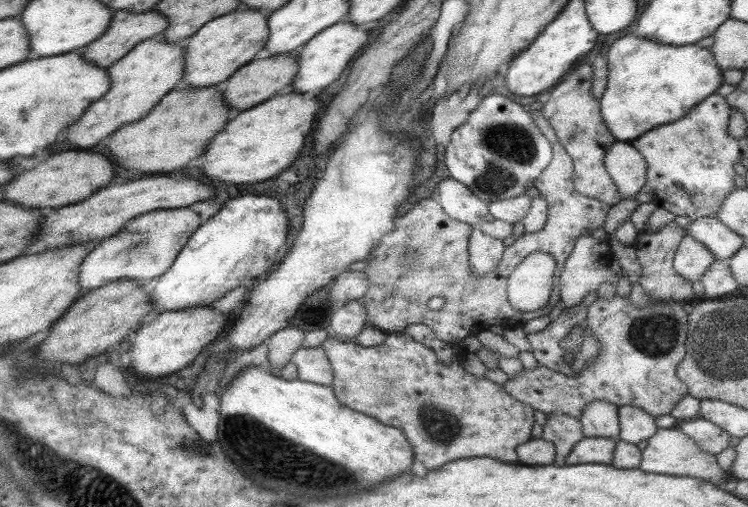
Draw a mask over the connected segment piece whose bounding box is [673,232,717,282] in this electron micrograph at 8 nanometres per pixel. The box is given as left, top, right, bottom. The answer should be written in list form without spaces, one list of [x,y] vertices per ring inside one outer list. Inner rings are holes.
[[[687,232],[676,251],[673,267],[686,280],[696,282],[696,280],[701,280],[708,267],[716,259],[702,242]]]

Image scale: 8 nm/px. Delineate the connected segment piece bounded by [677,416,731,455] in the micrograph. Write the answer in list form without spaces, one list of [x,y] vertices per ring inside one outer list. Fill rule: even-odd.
[[[701,416],[686,420],[677,428],[693,438],[702,450],[710,454],[718,455],[729,447],[731,434]]]

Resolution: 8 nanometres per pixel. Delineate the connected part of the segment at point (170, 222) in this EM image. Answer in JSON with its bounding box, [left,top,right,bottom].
[79,206,203,292]

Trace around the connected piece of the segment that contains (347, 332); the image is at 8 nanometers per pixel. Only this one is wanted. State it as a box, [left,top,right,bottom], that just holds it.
[330,299,369,341]

